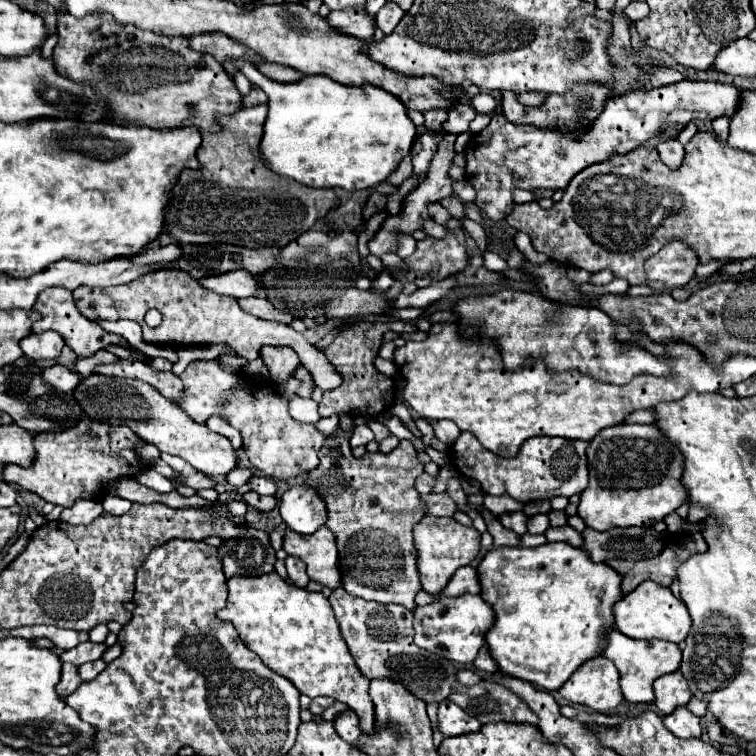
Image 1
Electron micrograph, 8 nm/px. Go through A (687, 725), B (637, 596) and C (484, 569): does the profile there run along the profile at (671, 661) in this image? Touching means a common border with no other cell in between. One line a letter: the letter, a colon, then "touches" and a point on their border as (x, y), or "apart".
A: apart
B: touches (641, 638)
C: touches (605, 638)

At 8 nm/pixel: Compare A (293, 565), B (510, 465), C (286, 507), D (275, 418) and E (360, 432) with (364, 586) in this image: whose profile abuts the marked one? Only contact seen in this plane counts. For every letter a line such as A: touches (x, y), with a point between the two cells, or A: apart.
A: apart
B: apart
C: touches (321, 499)
D: touches (317, 456)
E: touches (350, 439)

